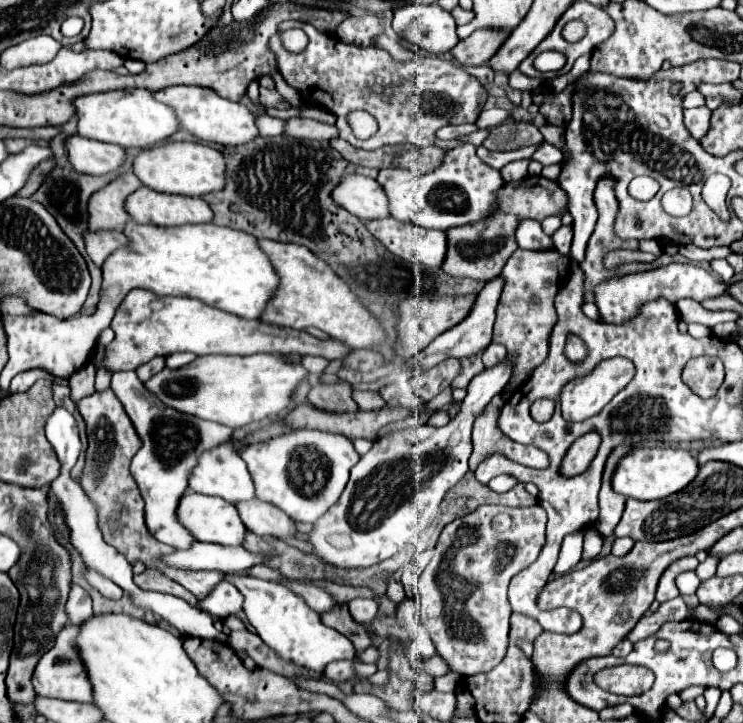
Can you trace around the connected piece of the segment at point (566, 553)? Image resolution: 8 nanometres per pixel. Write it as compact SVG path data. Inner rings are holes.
M583 532L569 534L563 540L559 560L555 566L555 574L565 574L567 570L573 570L581 562L581 556L583 556Z

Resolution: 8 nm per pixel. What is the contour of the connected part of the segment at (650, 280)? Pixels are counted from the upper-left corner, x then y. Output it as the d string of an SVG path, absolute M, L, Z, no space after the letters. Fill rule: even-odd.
M669 264L651 272L643 274L629 274L621 278L613 278L609 282L603 282L595 290L595 304L601 312L601 322L609 324L625 324L631 322L637 314L639 308L645 302L653 302L655 298L665 298L671 304L675 304L681 298L691 298L691 300L709 300L709 298L719 298L725 294L725 284L713 280L713 276L699 268L699 266L689 266L689 264Z

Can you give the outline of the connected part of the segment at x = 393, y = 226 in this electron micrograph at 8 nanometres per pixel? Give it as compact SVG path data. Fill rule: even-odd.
M395 218L365 222L367 230L395 256L431 268L441 268L447 256L447 232L403 224Z

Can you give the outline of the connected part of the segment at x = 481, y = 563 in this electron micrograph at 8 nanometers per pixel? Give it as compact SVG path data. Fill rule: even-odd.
M479 506L471 514L465 514L443 528L435 554L417 582L417 606L419 606L419 620L429 630L439 656L461 678L489 672L505 658L509 646L509 618L511 618L507 586L517 572L527 568L539 556L539 550L545 544L545 522L547 514L539 506L529 508Z

